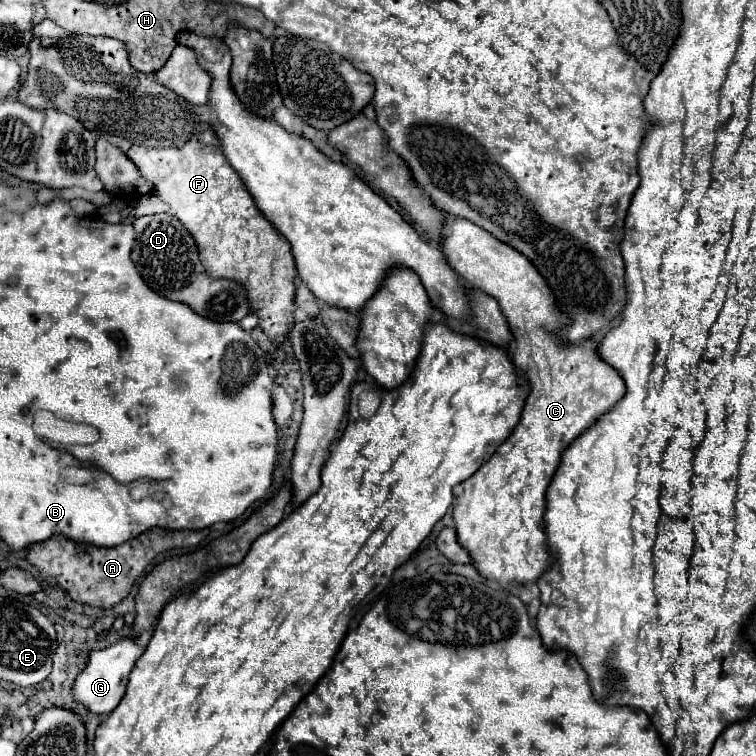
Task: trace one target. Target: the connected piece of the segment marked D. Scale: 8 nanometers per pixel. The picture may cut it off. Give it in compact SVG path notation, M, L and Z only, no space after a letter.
M171 214L141 216L133 222L135 246L131 260L135 262L143 280L163 298L189 304L197 314L215 322L239 322L249 314L247 290L237 280L211 278L199 260L199 250L187 228Z

